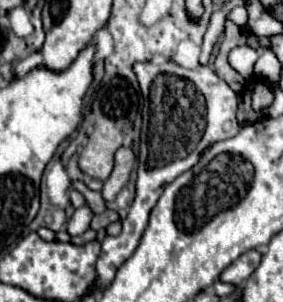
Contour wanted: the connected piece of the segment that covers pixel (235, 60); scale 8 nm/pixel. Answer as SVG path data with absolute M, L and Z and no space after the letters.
M237 46L229 52L229 64L243 76L243 78L251 78L253 76L253 64L257 60L257 52L249 46Z

